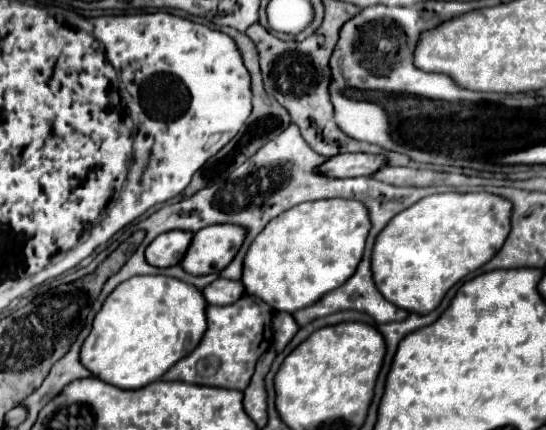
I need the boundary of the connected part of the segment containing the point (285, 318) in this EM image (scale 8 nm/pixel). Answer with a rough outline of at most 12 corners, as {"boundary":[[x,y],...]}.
{"boundary":[[289,312],[273,318],[273,346],[279,352],[299,326]]}

